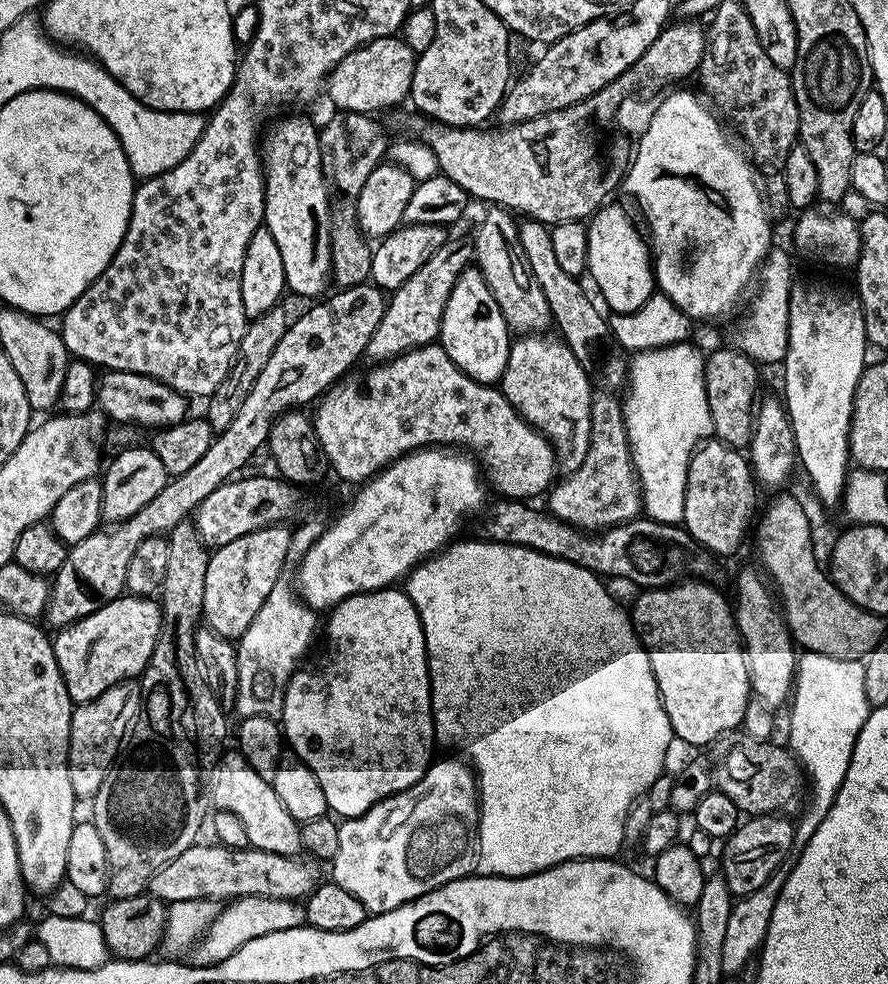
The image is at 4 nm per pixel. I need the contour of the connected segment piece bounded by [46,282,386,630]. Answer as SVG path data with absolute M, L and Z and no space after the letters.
M369 282L333 291L327 298L313 303L316 305L306 309L297 320L295 317L286 334L282 334L282 342L274 346L274 354L270 354L230 426L218 433L196 465L173 475L167 486L158 490L138 514L105 523L90 538L82 538L82 542L69 547L66 562L62 562L50 584L53 593L60 592L60 597L57 600L55 597L46 609L53 629L67 628L74 621L94 614L94 610L119 600L125 591L127 567L144 540L159 537L159 532L171 533L176 524L195 513L206 494L214 494L218 486L243 473L256 451L267 445L270 426L278 416L319 401L333 384L345 379L356 359L367 353L370 338L378 330L378 322L382 322L385 303L385 293Z

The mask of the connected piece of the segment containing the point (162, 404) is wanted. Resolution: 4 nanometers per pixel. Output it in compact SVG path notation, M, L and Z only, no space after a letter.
M105 371L96 386L96 404L109 421L117 420L120 424L149 424L152 430L179 425L189 415L189 401L178 390L154 378L133 372Z

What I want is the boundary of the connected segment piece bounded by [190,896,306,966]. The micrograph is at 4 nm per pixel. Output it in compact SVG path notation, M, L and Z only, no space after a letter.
M242 896L219 909L216 917L212 919L212 925L191 949L190 960L196 966L221 964L223 960L230 958L230 954L234 954L254 938L291 928L303 928L305 924L303 903L269 896Z

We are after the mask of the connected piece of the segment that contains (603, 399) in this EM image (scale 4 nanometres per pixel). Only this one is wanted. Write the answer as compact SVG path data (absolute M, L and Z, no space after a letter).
M608 390L593 391L590 402L590 446L586 450L586 458L582 458L582 466L578 466L578 470L569 473L564 481L561 479L546 496L546 508L551 515L563 524L588 534L600 534L620 524L629 524L641 515L644 507L640 479L636 476L630 454L624 406L612 396L615 395Z

